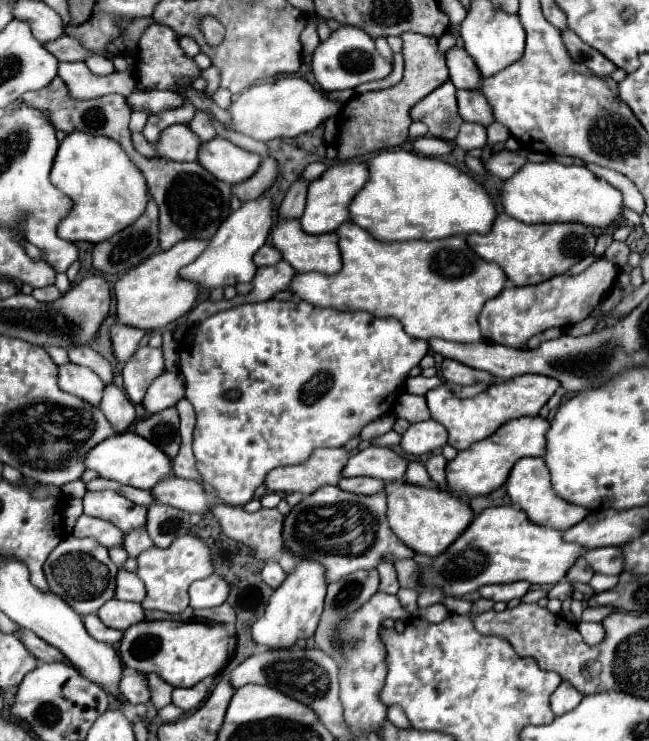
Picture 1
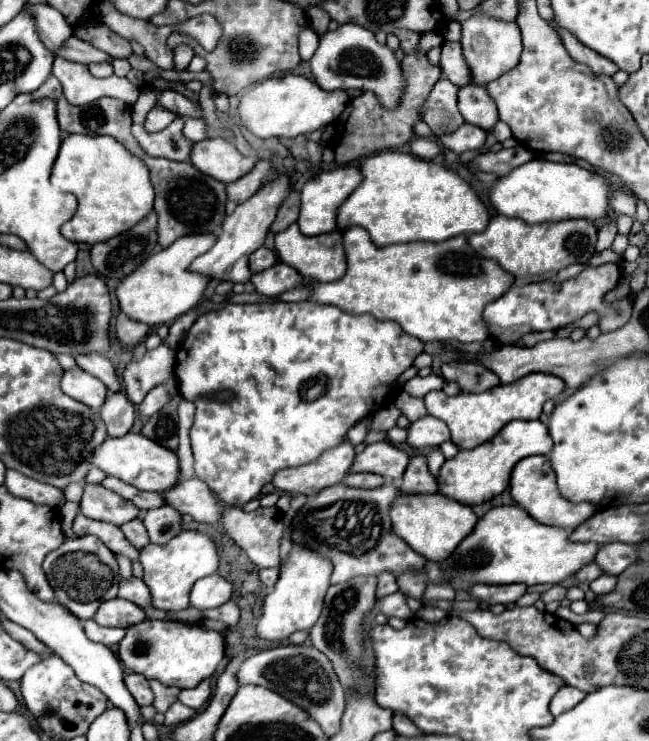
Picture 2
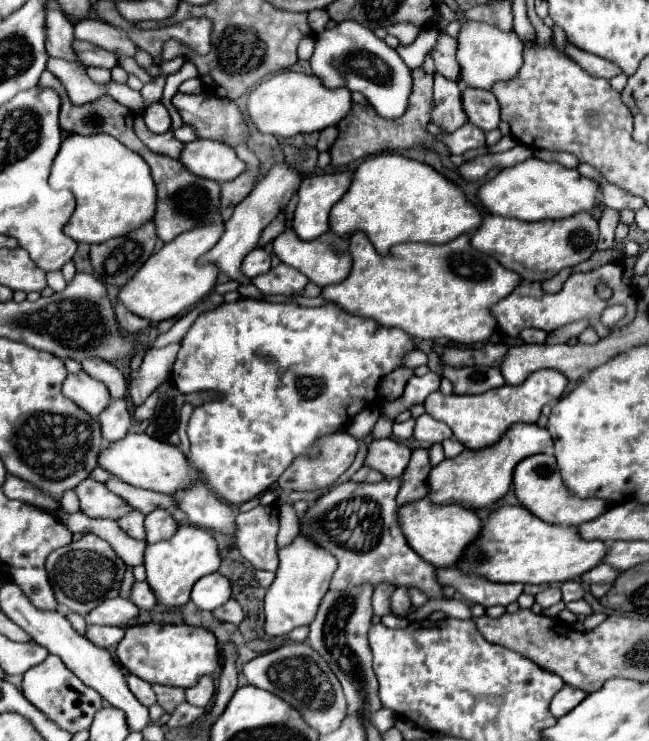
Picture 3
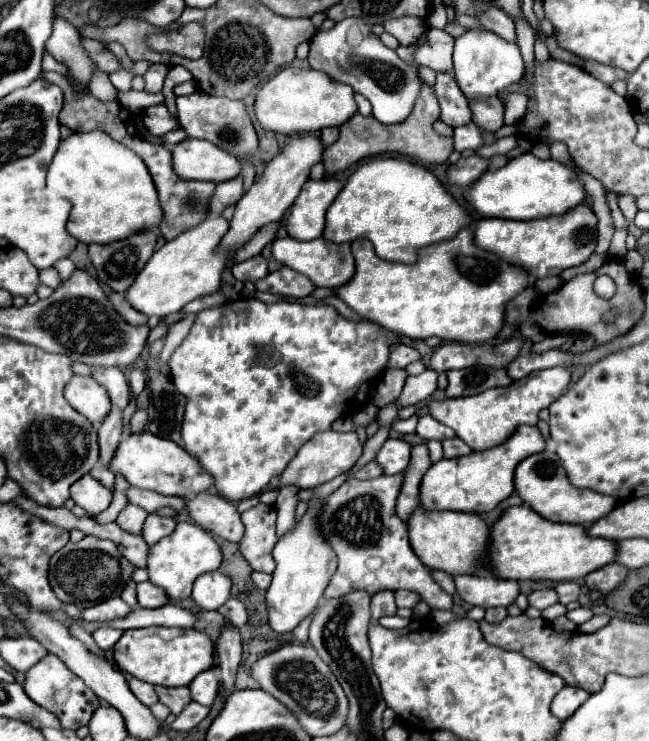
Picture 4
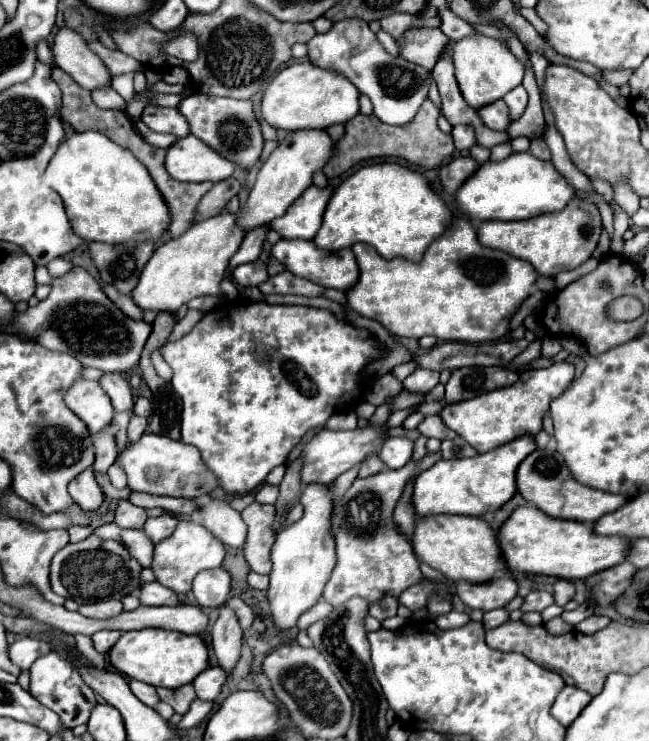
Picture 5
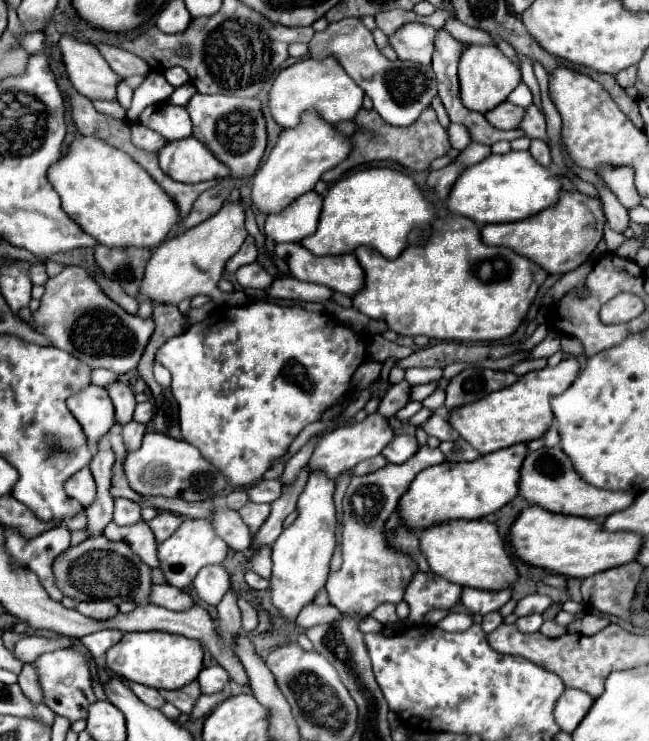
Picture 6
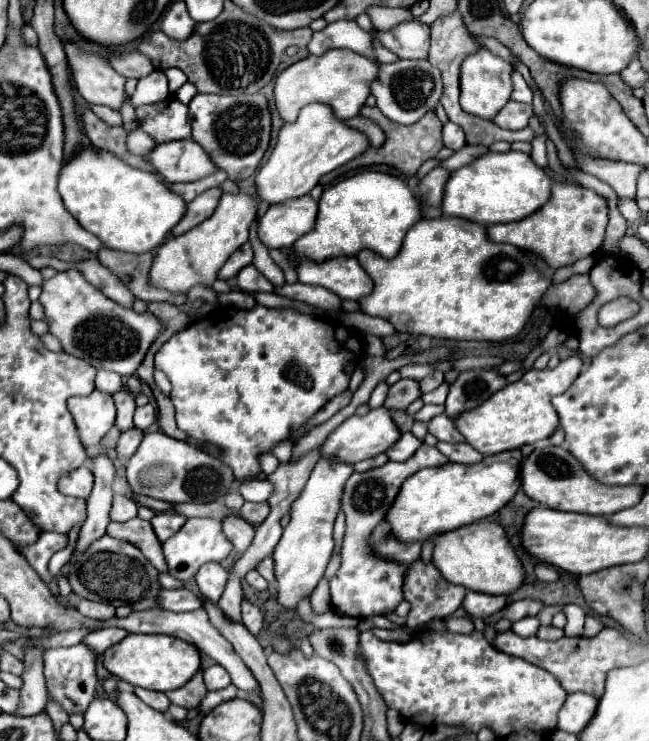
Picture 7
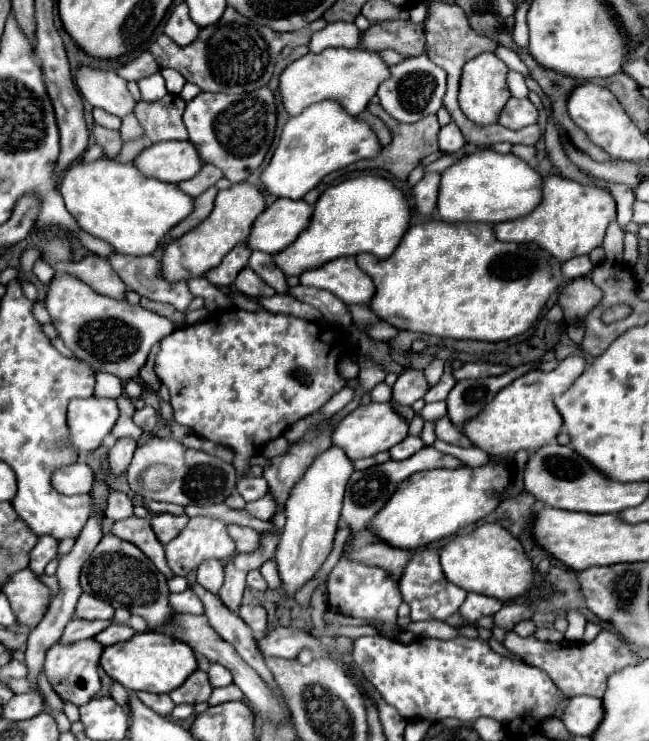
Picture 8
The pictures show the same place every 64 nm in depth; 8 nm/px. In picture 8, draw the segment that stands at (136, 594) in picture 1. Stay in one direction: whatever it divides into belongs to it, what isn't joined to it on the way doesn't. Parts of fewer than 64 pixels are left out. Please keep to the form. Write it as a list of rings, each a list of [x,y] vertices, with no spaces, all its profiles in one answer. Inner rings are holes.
[[[186,588],[184,592],[178,594],[170,594],[170,608],[174,608],[174,612],[186,612],[186,614],[202,614],[204,606],[200,604],[200,598]]]

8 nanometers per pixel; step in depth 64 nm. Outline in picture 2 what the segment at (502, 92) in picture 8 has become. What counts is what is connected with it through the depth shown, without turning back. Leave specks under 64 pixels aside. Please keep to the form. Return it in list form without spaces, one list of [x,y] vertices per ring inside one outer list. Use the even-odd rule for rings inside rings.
[[[482,12],[462,22],[460,44],[464,50],[464,58],[472,70],[474,84],[488,84],[490,80],[496,80],[510,68],[514,68],[520,62],[520,54],[522,54],[522,34],[520,34],[518,24],[496,20]]]

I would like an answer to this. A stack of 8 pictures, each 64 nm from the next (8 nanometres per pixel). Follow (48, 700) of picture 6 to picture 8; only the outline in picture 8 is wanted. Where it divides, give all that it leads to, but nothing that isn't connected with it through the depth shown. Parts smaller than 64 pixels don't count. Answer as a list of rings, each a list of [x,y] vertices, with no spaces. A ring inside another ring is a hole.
[[[92,638],[74,642],[74,644],[56,642],[46,652],[44,674],[46,674],[48,682],[52,684],[54,692],[62,698],[62,702],[72,702],[74,706],[84,706],[84,704],[88,704],[88,700],[92,700],[96,696],[96,692],[100,690],[100,678],[98,678],[100,654],[102,654],[102,646]]]

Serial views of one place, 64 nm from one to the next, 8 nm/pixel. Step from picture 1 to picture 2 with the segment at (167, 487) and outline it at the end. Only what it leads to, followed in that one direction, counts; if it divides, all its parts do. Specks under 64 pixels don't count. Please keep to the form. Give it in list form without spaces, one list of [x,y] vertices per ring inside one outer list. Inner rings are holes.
[[[200,478],[178,480],[170,490],[162,492],[168,506],[174,506],[182,514],[190,514],[196,522],[214,524],[220,520],[222,506]]]

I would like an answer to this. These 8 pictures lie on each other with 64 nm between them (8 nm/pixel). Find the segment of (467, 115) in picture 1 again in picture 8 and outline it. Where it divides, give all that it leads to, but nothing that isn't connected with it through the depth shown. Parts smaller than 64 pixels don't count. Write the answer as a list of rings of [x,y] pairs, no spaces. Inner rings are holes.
[[[510,98],[506,106],[500,112],[498,124],[510,130],[522,130],[524,126],[536,124],[538,120],[538,110],[528,98]]]

